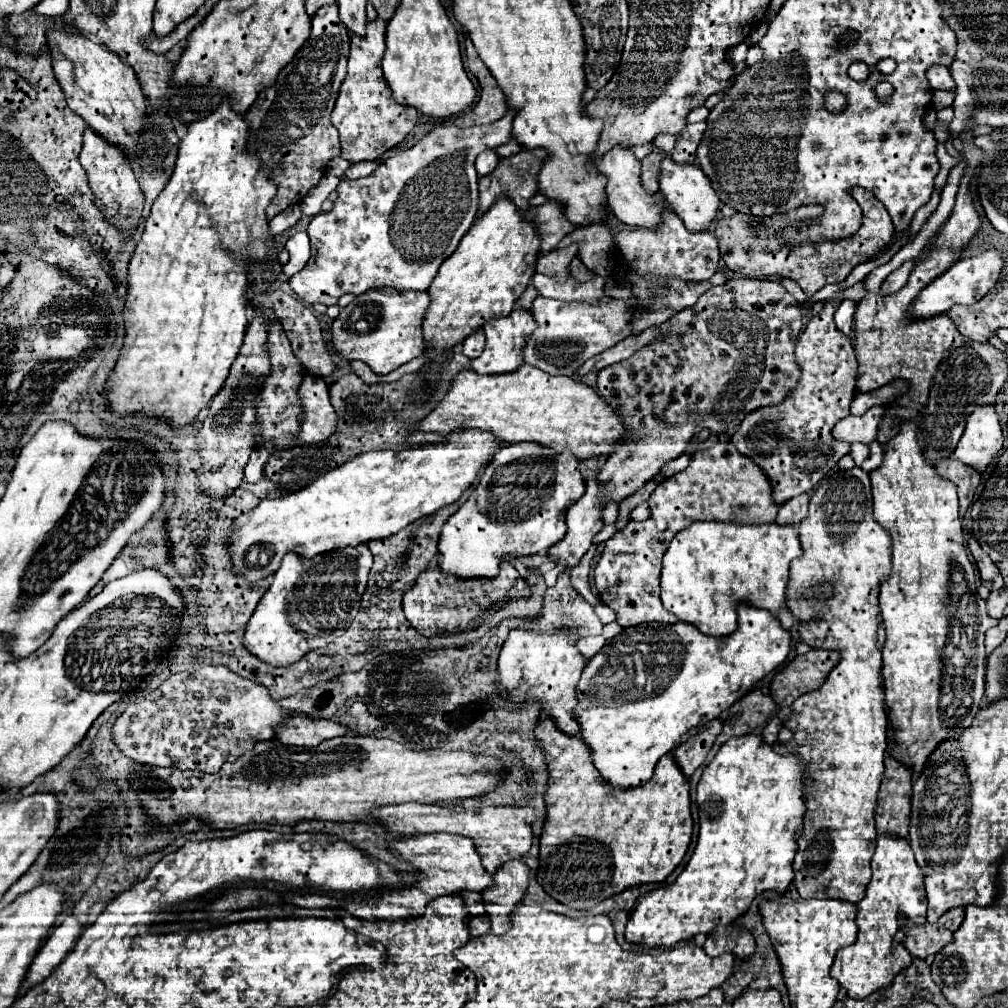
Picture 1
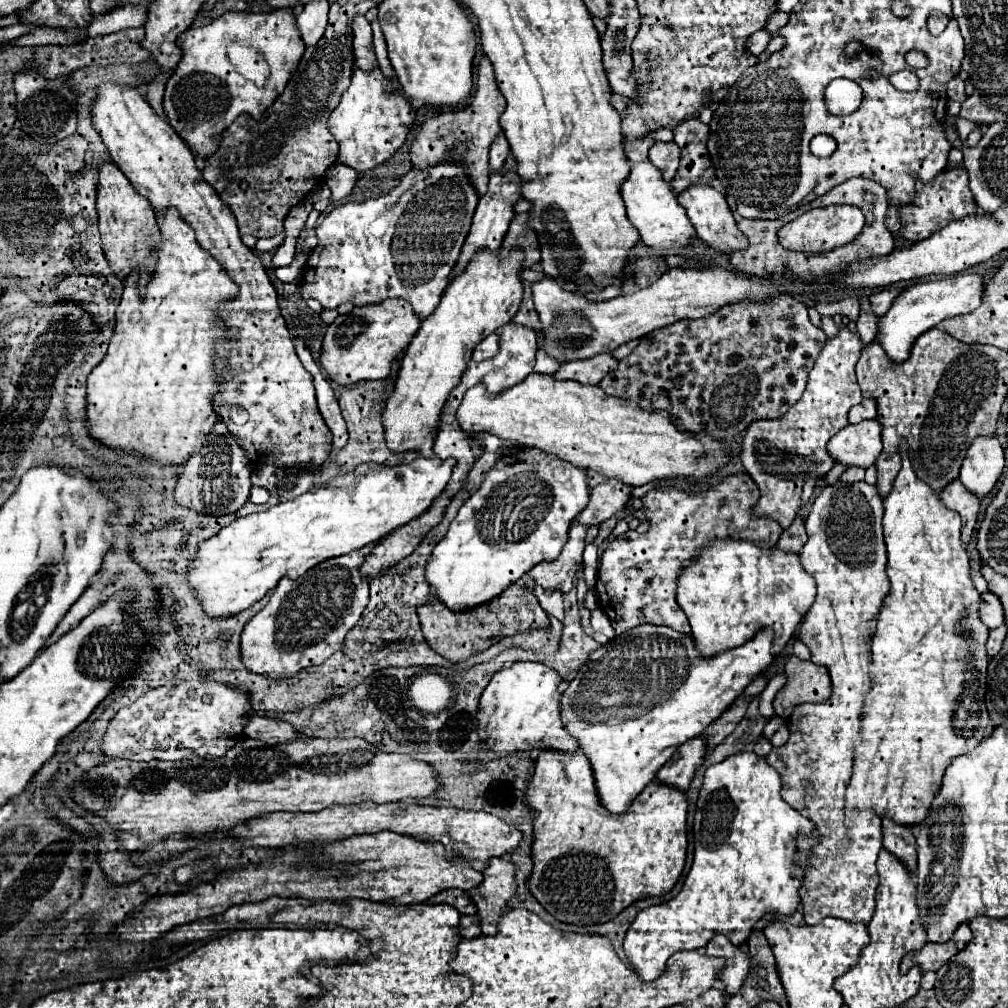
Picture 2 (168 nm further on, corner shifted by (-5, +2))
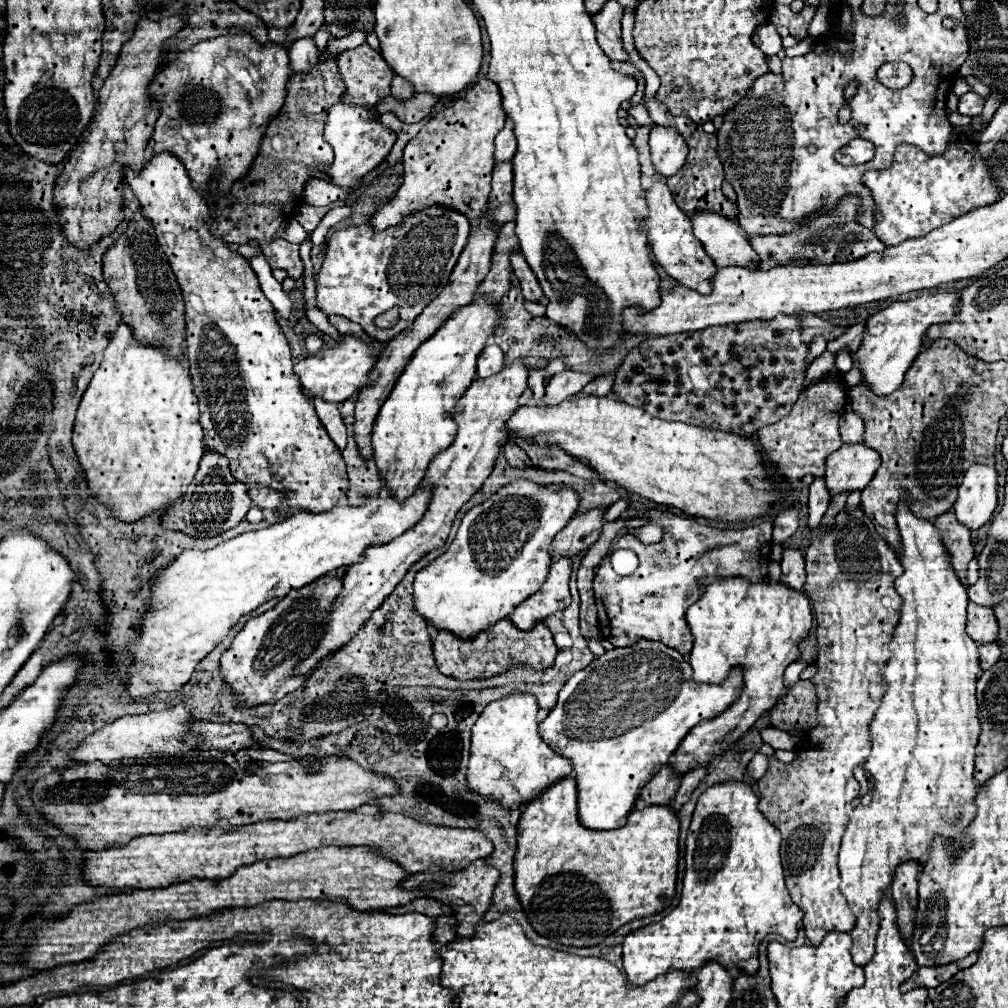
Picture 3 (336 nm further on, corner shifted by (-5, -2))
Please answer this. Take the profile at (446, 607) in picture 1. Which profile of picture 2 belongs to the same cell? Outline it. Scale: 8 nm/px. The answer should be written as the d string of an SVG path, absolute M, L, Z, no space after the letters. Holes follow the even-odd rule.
M512 584L496 600L476 606L472 610L452 612L440 600L434 600L432 604L420 606L418 616L420 616L420 626L424 632L424 638L430 644L430 648L452 664L460 664L460 662L468 660L470 656L484 652L486 648L500 642L502 638L512 638L526 630L538 630L538 628L548 630L550 628L550 620L548 620L546 612L542 610L534 592L526 590L518 584Z

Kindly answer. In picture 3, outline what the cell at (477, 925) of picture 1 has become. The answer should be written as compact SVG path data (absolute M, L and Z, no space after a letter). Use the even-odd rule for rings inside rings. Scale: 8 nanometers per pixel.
M450 916L438 918L436 920L436 942L438 944L448 944L448 942L454 942L454 940L458 940L454 918L450 918Z

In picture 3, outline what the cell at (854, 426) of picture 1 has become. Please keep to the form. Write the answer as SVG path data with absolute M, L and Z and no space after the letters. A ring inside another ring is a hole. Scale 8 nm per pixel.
M862 442L842 444L826 458L826 486L832 496L844 490L866 488L878 466L880 456L870 446Z

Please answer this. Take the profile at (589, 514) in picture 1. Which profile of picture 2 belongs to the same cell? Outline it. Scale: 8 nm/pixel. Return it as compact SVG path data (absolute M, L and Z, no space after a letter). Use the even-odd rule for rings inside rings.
M574 522L568 532L568 542L562 548L562 554L554 562L544 562L532 568L528 574L534 584L538 584L544 590L558 590L558 592L570 592L574 586L574 576L578 572L578 566L582 564L582 550L586 546L586 526Z

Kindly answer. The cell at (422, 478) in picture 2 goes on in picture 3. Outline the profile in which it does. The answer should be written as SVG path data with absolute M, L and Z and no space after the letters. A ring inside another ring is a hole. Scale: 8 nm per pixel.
M420 484L420 486L414 490L414 494L408 496L406 500L402 500L402 502L400 502L398 498L394 498L392 494L388 494L386 498L382 498L382 496L362 496L358 506L350 506L350 504L342 506L342 504L336 504L336 506L334 506L332 510L328 510L328 512L296 512L296 514L290 514L290 516L286 516L286 518L276 520L276 522L270 524L268 528L244 532L244 534L240 534L240 536L236 536L236 538L232 538L232 540L226 540L226 542L218 544L216 548L210 548L210 550L184 550L184 552L174 560L174 564L170 564L168 568L164 568L162 572L158 572L158 576L154 576L150 610L146 612L144 622L142 622L142 626L140 626L140 638L130 646L130 650L134 652L134 666L130 668L130 696L136 700L136 698L146 698L146 696L156 694L156 692L180 690L180 688L190 680L190 674L194 672L196 664L198 664L204 656L208 656L220 640L224 640L224 638L228 636L230 628L240 620L240 616L244 616L244 614L256 610L260 604L264 604L264 602L268 602L268 600L272 600L272 598L284 598L284 596L290 592L290 588L302 588L304 584L308 584L310 580L316 580L318 576L330 574L330 572L334 572L334 570L340 568L340 566L350 566L350 564L354 564L354 560L358 560L358 556L362 556L362 552L366 550L366 546L370 546L370 544L384 544L384 542L390 542L392 538L404 534L408 528L416 526L418 520L422 520L424 512L428 510L430 500L432 500L432 488Z

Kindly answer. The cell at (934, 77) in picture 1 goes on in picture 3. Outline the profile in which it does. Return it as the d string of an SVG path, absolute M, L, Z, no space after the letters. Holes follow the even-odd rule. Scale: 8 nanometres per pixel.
M966 92L960 96L960 102L958 102L958 112L960 114L968 114L968 116L978 116L982 112L982 106L984 106L984 98L974 94L974 92Z

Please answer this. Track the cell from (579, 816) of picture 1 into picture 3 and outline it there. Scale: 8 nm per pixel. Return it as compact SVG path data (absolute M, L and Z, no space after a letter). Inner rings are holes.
M564 776L562 780L556 780L550 784L542 794L538 794L534 800L530 800L522 808L522 816L518 822L518 850L514 856L514 886L518 892L518 898L522 900L524 912L528 914L532 926L536 928L538 934L564 944L564 946L594 946L600 944L606 936L614 934L622 924L634 920L634 918L644 918L656 912L662 912L674 898L676 894L676 878L678 878L678 832L680 832L680 820L676 812L666 804L666 806L644 806L640 810L632 810L628 816L626 826L618 830L592 830L584 828L584 824L578 818L578 788L576 780L572 776Z

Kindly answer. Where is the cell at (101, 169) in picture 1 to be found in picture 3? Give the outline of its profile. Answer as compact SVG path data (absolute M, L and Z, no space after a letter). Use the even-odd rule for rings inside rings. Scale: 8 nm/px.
M134 216L130 220L128 232L106 250L104 258L104 276L106 284L114 292L116 308L122 314L122 320L134 328L134 334L144 344L166 344L176 356L184 356L184 302L176 276L162 252L152 224L144 216Z

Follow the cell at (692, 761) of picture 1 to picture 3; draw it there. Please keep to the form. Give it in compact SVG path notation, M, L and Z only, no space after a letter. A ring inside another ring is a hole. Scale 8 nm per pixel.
M666 764L662 770L658 770L652 780L642 788L640 792L640 798L644 800L644 804L668 804L678 788L680 788L680 780L682 780L682 774L678 774L672 764Z

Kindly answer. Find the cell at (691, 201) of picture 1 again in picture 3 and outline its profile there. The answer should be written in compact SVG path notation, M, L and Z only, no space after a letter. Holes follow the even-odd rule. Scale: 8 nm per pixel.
M710 210L694 212L692 216L694 236L702 242L706 254L714 260L718 268L722 266L758 266L758 254L750 246L746 234L726 216L720 216Z

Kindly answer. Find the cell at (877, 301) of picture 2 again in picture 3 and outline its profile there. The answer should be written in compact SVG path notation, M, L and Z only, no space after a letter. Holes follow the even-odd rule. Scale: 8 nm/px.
M858 322L858 324L854 324L854 326L850 326L844 336L836 338L834 342L828 342L828 350L834 352L834 354L836 354L838 350L842 350L842 348L848 348L850 352L856 352L858 346L860 346L860 342L862 342L864 328L866 328L864 322Z

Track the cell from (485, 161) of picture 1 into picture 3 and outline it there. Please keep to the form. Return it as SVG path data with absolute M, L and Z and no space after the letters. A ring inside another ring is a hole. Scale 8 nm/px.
M506 120L506 126L498 132L494 144L496 144L496 152L494 152L494 160L496 162L506 162L506 160L514 158L516 140L514 140L514 132L512 132L510 120Z

